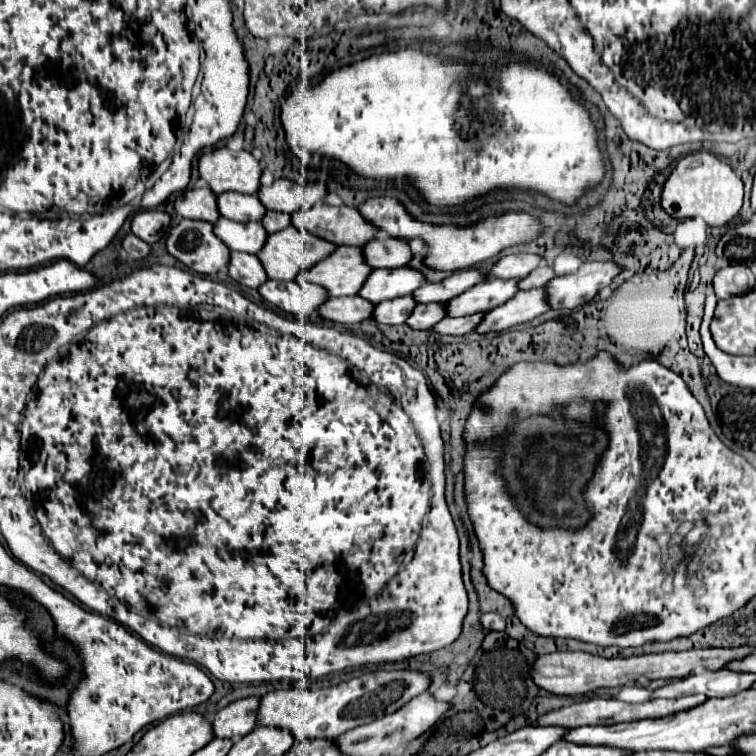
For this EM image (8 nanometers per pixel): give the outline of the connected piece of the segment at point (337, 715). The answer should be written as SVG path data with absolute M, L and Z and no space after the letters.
M377 669L353 677L333 687L319 689L279 689L267 693L259 705L259 725L283 727L293 733L295 739L315 739L315 737L339 737L357 725L367 725L381 715L395 713L407 701L431 687L431 677L423 671L413 669Z

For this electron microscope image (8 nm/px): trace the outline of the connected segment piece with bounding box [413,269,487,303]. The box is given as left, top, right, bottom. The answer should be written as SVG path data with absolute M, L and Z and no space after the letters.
M465 269L465 271L455 271L451 277L439 281L439 283L425 283L415 291L415 301L419 303L431 303L431 301L449 301L467 289L471 289L477 283L487 281L487 271L485 269Z

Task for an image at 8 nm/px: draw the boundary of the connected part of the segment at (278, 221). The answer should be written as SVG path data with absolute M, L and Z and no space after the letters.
M267 211L261 223L263 223L263 227L267 229L267 233L275 233L275 231L281 231L281 229L285 229L285 227L291 225L291 215Z

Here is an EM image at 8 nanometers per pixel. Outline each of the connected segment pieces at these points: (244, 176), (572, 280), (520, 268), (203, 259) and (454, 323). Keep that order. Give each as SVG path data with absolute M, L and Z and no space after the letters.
M219 147L201 155L199 175L217 195L225 191L255 195L261 187L263 169L249 151L231 151L227 147Z
M587 261L575 273L551 279L547 283L551 309L575 309L589 303L621 271L623 267L615 261Z
M515 253L515 255L505 255L501 259L497 259L491 269L489 275L499 277L499 279L513 279L513 277L527 277L527 273L531 273L533 269L537 269L543 263L543 257L533 255L533 253Z
M181 219L167 237L167 251L193 271L215 277L221 267L229 265L231 249L215 237L213 227L209 221Z
M477 313L475 317L449 317L439 321L433 331L441 333L441 335L465 335L475 331L475 325L485 317L485 313Z

